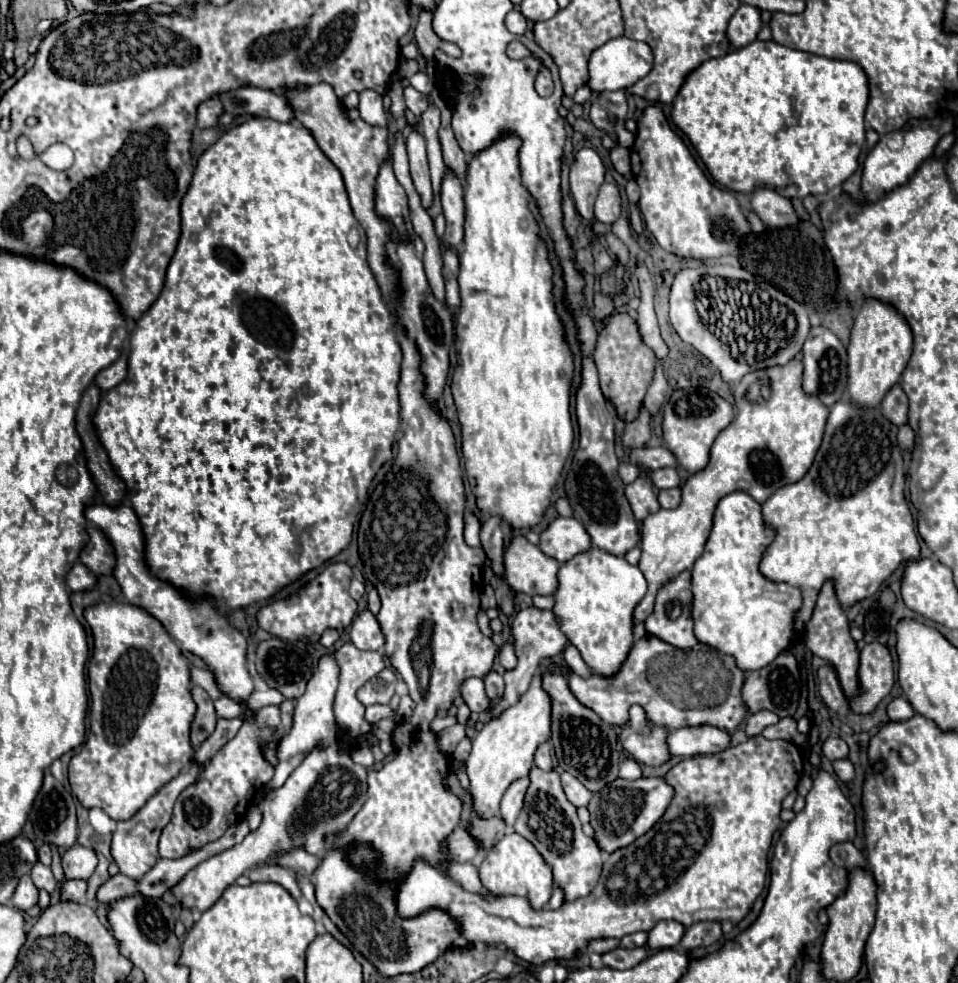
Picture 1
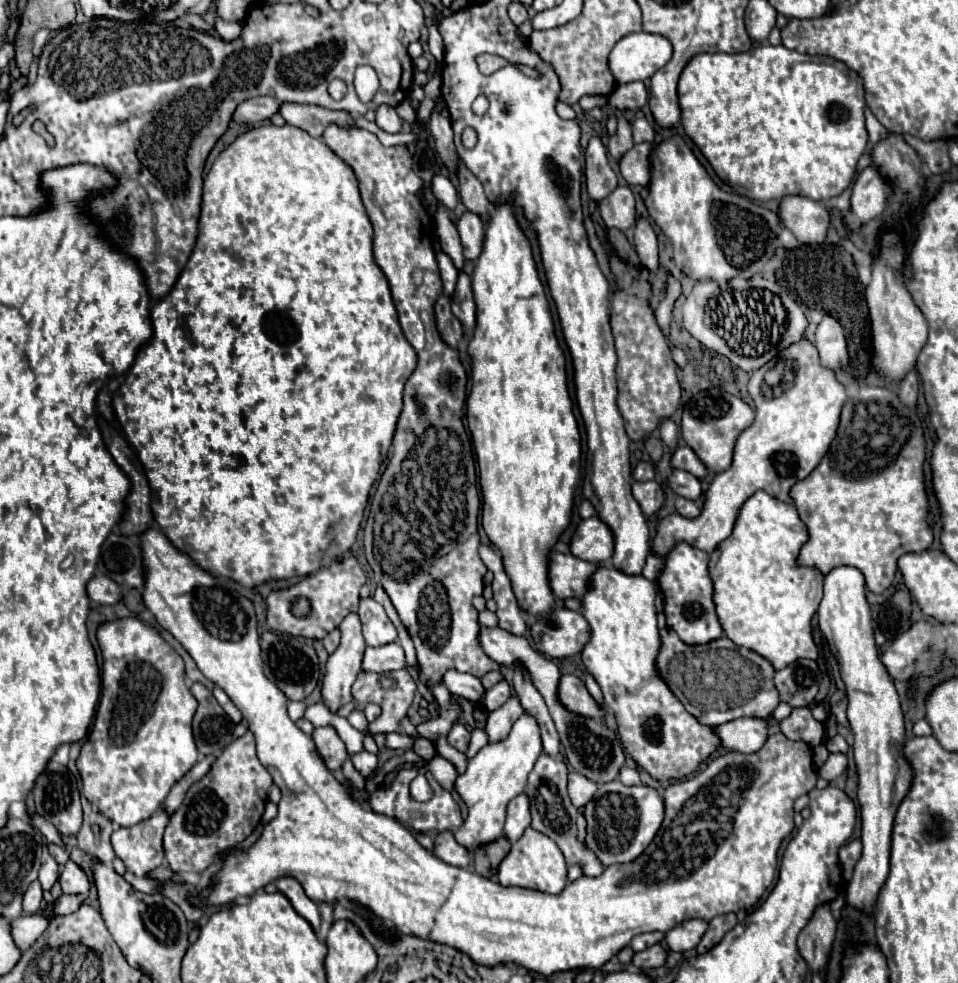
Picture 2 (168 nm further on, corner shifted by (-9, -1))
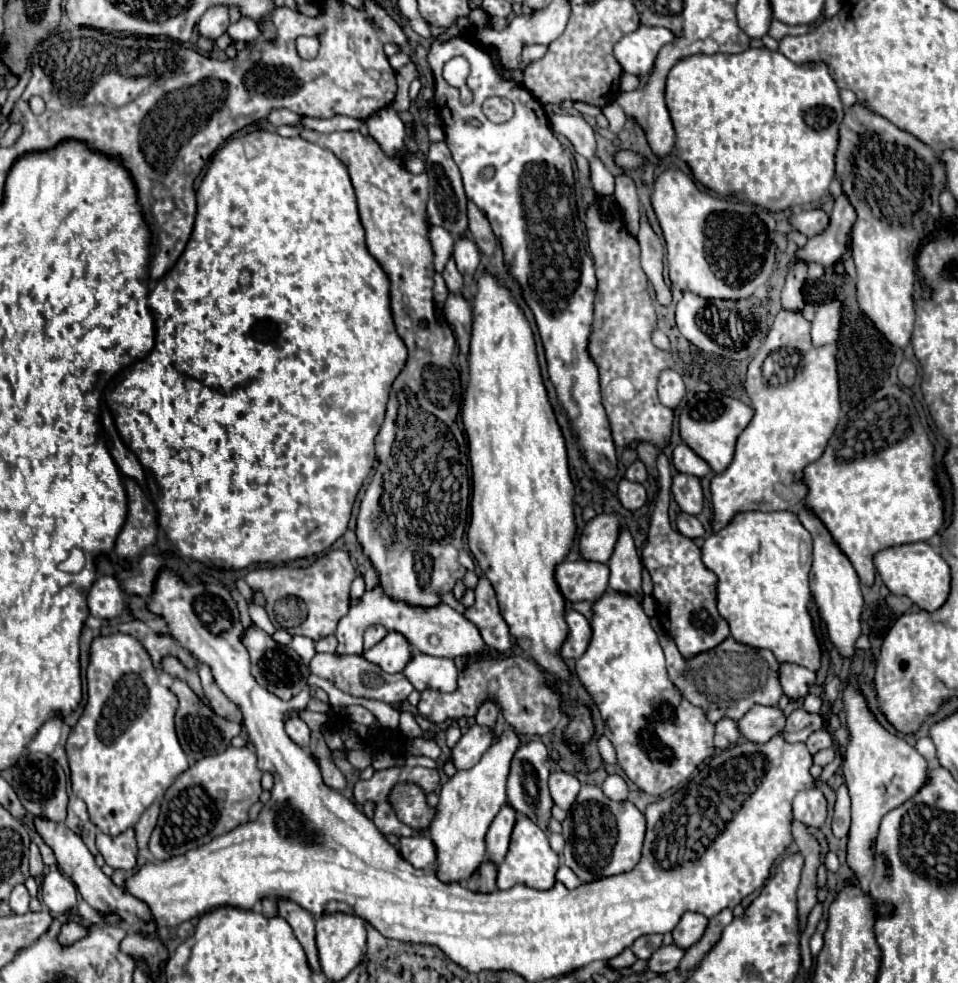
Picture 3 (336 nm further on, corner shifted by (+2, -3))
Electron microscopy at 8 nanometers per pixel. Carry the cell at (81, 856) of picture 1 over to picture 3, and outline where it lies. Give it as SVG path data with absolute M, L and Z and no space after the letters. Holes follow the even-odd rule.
M51 868L43 880L43 902L53 914L73 912L77 906L77 888L65 874Z

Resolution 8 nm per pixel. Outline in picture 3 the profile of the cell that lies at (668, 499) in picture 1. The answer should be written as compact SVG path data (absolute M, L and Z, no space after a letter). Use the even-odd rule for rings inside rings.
M679 512L677 518L675 518L675 522L677 522L677 530L679 530L683 536L687 536L687 538L699 538L699 536L705 534L703 524L701 524L695 516L691 516L691 514Z

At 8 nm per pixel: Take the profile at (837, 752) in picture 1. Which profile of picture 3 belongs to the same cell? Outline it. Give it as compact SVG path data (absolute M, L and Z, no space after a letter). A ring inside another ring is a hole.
M819 730L819 732L813 732L809 738L807 738L807 748L811 754L817 754L819 750L825 750L825 748L831 748L833 746L833 740L831 740L831 734L825 732L825 730Z

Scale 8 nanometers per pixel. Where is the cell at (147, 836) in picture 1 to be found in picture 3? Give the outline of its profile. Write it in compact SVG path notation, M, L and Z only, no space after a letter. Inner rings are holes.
M133 828L119 836L107 836L103 832L97 834L97 848L105 862L115 870L133 870L137 866L139 848Z

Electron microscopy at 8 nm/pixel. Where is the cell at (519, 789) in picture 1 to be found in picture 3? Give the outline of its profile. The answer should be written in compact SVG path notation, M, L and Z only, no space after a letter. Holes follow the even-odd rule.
M505 804L497 818L491 822L489 830L487 830L487 836L485 836L485 842L487 842L487 852L491 854L489 860L499 864L505 854L507 854L507 846L509 846L509 838L511 838L511 830L515 826L515 810Z

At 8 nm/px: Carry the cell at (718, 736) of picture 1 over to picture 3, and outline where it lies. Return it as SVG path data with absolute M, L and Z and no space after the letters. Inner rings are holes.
M753 706L741 720L737 730L749 742L765 744L769 738L779 734L785 726L785 716L777 706Z

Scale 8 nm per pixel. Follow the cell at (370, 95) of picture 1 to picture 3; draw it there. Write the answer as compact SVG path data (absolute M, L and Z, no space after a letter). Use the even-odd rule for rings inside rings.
M391 106L369 116L367 126L369 126L369 134L379 142L379 146L385 150L385 154L393 156L393 154L401 152L407 130Z

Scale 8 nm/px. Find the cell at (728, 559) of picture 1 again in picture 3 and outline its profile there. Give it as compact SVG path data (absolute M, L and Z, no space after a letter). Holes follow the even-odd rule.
M741 512L741 514L737 514L731 520L731 524L727 528L723 528L723 532L707 536L707 540L703 544L703 564L705 564L705 568L709 568L717 576L717 610L727 620L731 638L735 642L741 642L741 644L753 646L753 648L771 650L775 654L777 662L795 662L795 664L801 664L801 666L805 666L809 670L817 670L819 662L821 662L821 648L819 648L819 642L817 642L817 636L815 636L815 630L813 630L811 616L807 612L809 592L811 592L809 590L809 570L811 570L811 560L813 560L811 550L813 550L811 534L799 522L799 518L797 518L795 512Z

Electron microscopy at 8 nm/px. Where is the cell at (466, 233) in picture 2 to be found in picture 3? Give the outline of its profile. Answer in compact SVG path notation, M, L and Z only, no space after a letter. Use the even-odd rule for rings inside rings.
M459 238L455 240L455 246L453 246L453 258L455 258L455 264L457 268L461 270L461 274L473 274L479 266L479 248L475 246L475 242L471 238Z

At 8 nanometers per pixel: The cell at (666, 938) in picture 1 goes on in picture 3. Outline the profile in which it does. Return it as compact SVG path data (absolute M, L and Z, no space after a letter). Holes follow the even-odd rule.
M685 912L683 918L679 920L679 924L673 930L673 944L677 948L687 950L689 946L693 946L705 932L707 926L707 918L703 914L697 912Z

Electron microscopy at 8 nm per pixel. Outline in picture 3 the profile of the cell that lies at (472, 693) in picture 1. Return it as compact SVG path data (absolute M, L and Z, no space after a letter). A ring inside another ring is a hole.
M415 654L405 666L403 674L415 686L415 690L437 690L453 692L457 690L457 666L451 658L435 658L429 654Z

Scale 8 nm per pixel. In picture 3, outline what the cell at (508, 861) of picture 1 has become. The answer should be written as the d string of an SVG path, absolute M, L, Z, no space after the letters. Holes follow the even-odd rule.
M519 816L511 834L509 852L497 870L497 886L501 890L507 890L515 884L525 884L535 890L551 890L555 884L557 868L559 868L559 856L551 850L547 834L539 826L535 826L529 818Z

